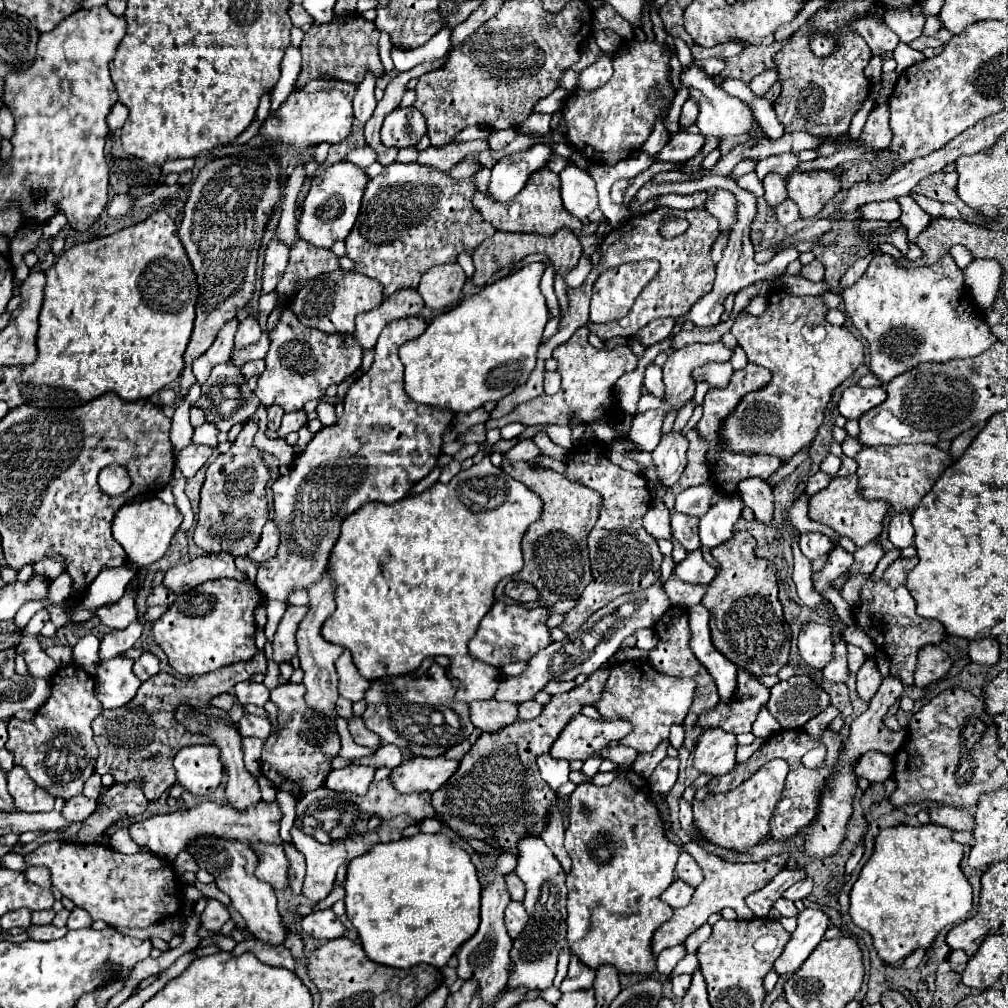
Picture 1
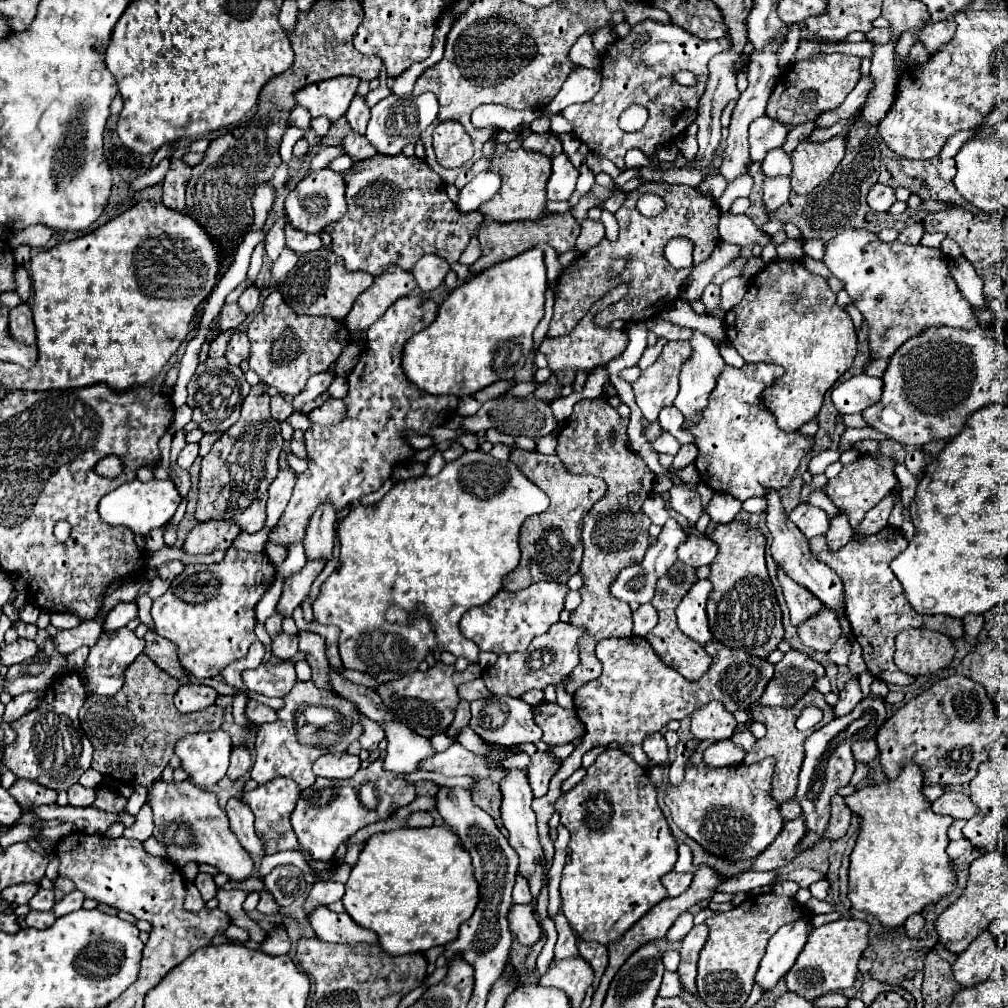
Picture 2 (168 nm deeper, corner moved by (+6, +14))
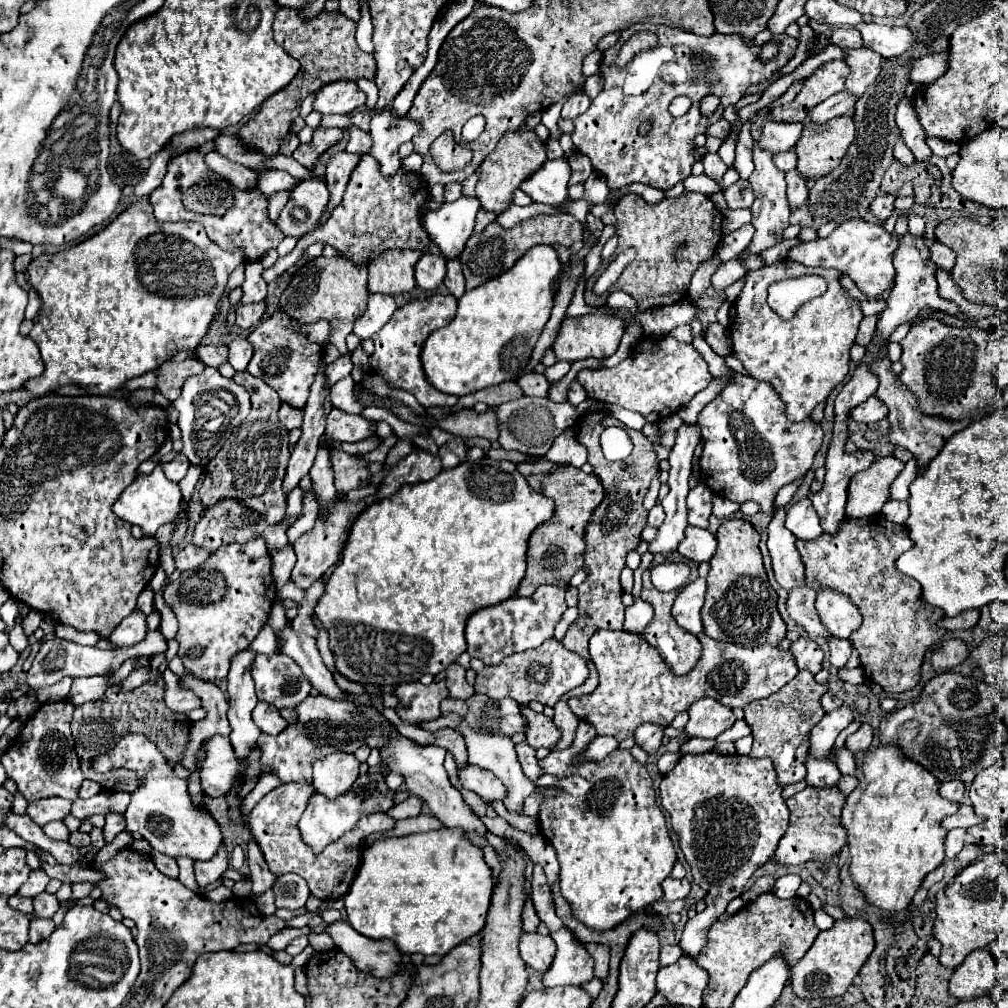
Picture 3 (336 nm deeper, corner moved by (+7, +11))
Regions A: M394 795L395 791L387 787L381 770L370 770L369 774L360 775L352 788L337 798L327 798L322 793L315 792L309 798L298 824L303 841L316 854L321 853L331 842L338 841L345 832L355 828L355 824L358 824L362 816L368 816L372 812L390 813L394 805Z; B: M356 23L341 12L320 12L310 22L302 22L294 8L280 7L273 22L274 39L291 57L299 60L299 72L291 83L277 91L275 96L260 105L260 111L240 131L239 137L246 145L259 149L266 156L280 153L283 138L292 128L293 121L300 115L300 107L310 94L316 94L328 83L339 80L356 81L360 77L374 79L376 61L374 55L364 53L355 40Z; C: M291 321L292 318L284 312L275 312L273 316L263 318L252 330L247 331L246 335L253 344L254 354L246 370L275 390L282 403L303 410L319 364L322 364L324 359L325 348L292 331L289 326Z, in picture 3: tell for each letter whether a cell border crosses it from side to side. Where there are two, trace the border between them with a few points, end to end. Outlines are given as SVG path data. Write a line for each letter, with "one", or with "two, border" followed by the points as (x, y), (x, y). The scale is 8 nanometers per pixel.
A: one
B: one
C: one

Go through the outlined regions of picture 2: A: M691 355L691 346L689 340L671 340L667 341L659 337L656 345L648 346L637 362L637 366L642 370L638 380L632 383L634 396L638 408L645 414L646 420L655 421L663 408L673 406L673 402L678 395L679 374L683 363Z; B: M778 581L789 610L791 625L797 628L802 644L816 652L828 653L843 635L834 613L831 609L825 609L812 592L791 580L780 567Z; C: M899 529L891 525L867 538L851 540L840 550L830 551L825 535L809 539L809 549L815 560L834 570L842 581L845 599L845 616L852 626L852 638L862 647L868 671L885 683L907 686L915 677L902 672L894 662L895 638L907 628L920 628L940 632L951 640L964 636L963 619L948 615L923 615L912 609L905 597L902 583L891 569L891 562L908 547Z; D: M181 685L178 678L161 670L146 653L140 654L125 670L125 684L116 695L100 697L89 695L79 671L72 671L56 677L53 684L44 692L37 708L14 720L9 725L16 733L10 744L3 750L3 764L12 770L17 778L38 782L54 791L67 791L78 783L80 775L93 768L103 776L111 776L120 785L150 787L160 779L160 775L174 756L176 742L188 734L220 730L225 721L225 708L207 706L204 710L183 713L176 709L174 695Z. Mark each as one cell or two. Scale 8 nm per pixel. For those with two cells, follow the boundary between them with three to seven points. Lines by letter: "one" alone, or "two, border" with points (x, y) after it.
A: two, border (667, 341), (653, 362), (642, 371)
B: two, border (825, 609), (814, 614), (797, 629)
C: one
D: two, border (88, 694), (79, 708), (78, 718), (79, 726), (93, 748), (91, 767)

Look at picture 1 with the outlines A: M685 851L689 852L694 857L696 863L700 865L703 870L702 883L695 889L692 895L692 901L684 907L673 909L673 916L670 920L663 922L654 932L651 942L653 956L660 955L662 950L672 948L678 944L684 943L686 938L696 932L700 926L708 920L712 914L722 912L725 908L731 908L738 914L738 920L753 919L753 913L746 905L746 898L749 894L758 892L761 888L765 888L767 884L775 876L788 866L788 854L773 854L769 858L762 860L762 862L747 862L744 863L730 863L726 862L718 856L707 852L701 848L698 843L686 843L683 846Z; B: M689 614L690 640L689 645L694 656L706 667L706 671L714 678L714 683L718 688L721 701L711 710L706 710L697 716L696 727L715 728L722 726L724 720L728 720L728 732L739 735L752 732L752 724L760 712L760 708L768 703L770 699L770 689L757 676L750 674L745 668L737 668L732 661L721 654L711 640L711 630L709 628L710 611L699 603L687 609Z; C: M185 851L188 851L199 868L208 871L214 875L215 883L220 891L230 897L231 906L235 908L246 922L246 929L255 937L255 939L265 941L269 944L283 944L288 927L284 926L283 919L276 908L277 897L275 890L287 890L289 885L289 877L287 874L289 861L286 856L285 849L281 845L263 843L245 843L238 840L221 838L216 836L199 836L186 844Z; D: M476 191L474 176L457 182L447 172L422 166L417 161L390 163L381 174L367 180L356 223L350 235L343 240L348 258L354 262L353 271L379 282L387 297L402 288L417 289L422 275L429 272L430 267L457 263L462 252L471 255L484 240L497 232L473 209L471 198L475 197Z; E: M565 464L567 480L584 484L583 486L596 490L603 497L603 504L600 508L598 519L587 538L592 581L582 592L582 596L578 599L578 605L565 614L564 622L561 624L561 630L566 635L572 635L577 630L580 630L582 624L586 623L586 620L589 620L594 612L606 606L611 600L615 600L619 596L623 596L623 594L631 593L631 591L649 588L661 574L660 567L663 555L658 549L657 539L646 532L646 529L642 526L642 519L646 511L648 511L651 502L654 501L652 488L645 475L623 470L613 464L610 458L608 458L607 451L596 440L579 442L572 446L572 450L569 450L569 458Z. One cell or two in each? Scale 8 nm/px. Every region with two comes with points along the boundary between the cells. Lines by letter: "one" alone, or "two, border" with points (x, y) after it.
A: one
B: two, border (737, 668), (733, 695), (728, 700), (721, 701)
C: two, border (249, 843), (249, 847), (257, 858), (254, 868), (255, 875), (275, 889)
D: one
E: one

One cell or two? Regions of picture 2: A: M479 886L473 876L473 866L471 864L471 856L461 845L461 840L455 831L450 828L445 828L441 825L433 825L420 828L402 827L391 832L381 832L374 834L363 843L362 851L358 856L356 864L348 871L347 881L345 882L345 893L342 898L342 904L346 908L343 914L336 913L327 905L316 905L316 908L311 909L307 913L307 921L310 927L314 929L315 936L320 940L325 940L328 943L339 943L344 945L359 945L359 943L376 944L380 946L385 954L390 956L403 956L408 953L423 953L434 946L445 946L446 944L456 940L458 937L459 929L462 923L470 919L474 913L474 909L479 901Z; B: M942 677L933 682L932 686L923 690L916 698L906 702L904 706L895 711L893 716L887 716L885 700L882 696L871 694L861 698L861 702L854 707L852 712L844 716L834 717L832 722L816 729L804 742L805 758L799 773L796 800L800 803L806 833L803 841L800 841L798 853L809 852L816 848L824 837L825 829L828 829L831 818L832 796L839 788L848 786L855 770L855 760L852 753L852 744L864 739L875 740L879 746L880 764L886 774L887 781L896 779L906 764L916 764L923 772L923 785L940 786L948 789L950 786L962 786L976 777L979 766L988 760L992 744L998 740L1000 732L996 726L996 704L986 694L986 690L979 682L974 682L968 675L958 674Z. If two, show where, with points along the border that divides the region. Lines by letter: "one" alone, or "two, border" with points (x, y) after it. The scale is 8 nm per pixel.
A: two, border (345, 912), (357, 924), (374, 932), (378, 942)
B: two, border (887, 716), (877, 731), (875, 739)

